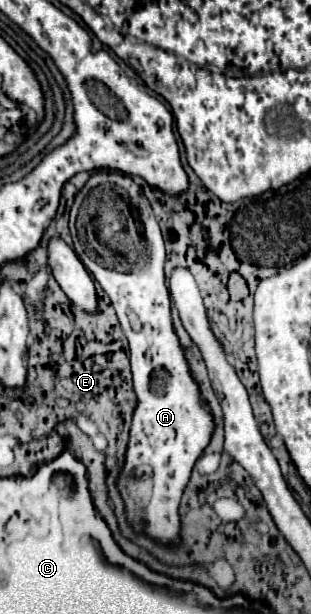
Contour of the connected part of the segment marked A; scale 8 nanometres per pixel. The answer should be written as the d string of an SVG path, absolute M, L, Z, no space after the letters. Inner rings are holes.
M110 170L94 171L75 197L69 212L68 226L76 254L88 269L88 273L100 283L104 293L110 297L112 307L116 309L116 315L120 319L122 331L130 343L130 361L132 361L134 391L138 395L138 405L130 429L126 465L118 479L118 487L126 503L128 521L138 533L142 531L162 543L178 543L180 497L190 479L196 459L202 455L212 437L214 421L210 411L200 401L198 385L190 377L182 347L172 327L170 291L166 287L166 277L164 277L164 261L166 261L164 239L148 199L140 195L140 187L130 176ZM105 183L116 184L126 189L131 204L137 206L140 211L143 234L148 243L148 263L144 269L134 269L132 273L110 271L100 267L84 253L77 237L77 215L89 191Z

